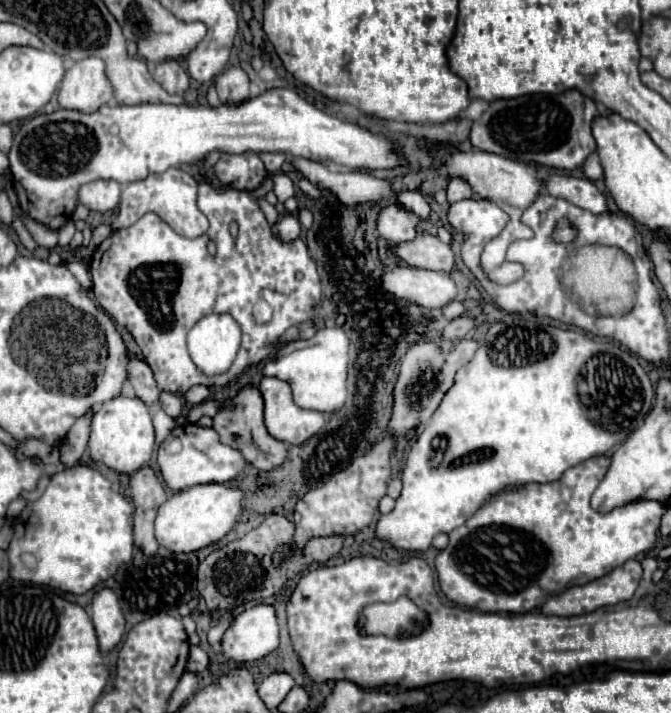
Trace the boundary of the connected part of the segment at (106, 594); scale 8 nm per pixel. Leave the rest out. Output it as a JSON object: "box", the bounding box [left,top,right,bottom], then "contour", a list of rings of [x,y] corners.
{"box":[93,590,125,652],"contour":[[[101,590],[93,598],[93,626],[97,632],[101,652],[111,652],[123,638],[125,620],[115,592]]]}

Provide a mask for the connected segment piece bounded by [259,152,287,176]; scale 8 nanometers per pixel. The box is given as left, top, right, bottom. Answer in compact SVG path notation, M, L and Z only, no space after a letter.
M261 152L259 158L261 158L261 162L265 164L265 168L267 168L267 172L269 172L271 176L273 176L273 174L281 168L281 164L287 160L285 154L273 154L273 152Z

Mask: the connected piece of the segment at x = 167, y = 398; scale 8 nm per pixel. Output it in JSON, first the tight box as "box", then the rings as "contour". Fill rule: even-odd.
{"box":[159,392,185,418],"contour":[[[161,392],[161,400],[159,400],[159,404],[161,404],[161,408],[169,414],[169,416],[173,416],[173,418],[177,418],[177,416],[181,416],[183,412],[183,408],[185,408],[185,402],[181,400],[181,396],[177,396],[177,394],[169,394],[169,392]]]}

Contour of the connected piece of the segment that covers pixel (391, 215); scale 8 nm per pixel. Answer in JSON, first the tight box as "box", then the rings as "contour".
{"box":[377,204,417,244],"contour":[[[389,204],[387,208],[381,210],[377,220],[377,230],[379,236],[385,238],[389,244],[411,242],[417,236],[415,218],[395,204]]]}

